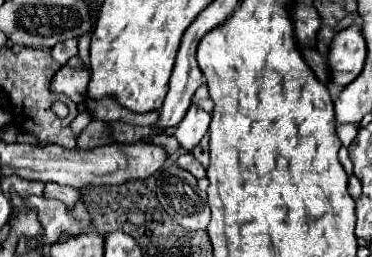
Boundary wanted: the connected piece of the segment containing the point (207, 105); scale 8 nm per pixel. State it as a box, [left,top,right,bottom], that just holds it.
[192,83,214,113]

